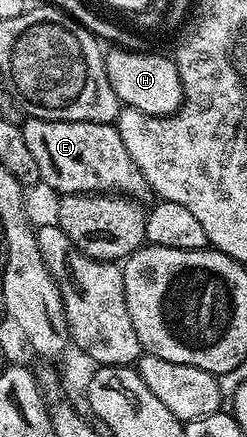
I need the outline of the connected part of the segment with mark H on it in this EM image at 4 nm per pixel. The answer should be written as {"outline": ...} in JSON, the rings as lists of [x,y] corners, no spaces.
{"outline":[[[110,48],[104,54],[104,68],[108,72],[108,84],[116,92],[122,106],[131,106],[152,116],[174,114],[182,106],[182,85],[173,57],[142,51]]]}

